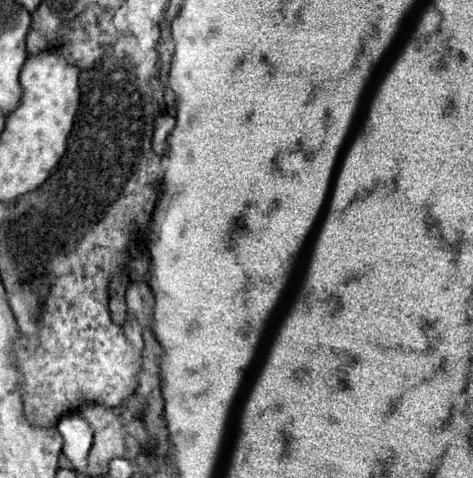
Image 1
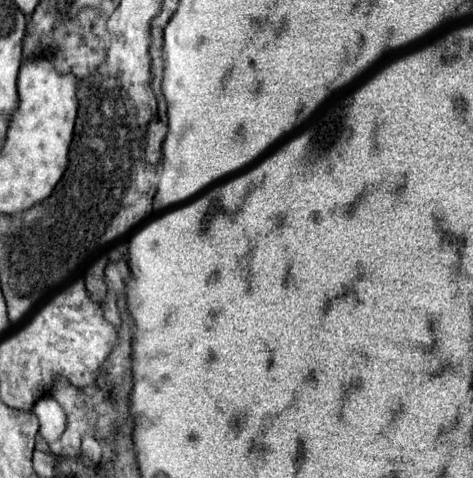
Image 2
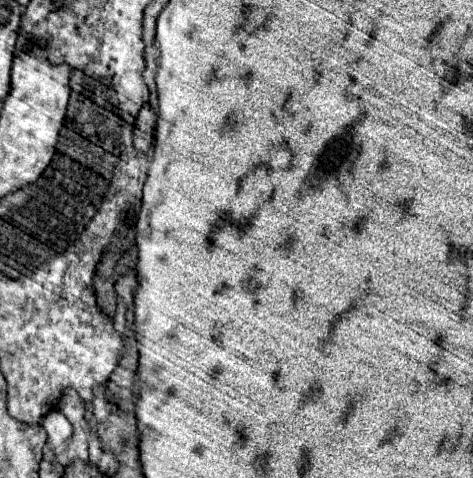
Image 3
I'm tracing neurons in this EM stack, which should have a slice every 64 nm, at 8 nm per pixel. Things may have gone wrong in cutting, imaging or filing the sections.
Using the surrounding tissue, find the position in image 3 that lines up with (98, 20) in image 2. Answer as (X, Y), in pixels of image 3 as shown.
(92, 10)

